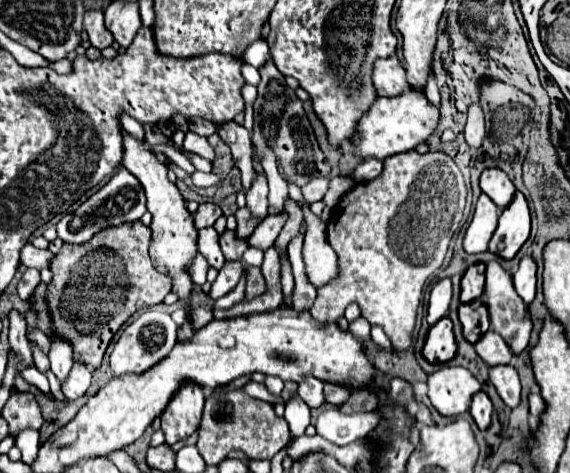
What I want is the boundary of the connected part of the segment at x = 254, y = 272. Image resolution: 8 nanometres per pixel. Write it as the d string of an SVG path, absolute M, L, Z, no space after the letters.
M249 267L247 269L247 291L245 291L245 299L253 299L259 297L267 291L267 283L261 275L259 267Z

